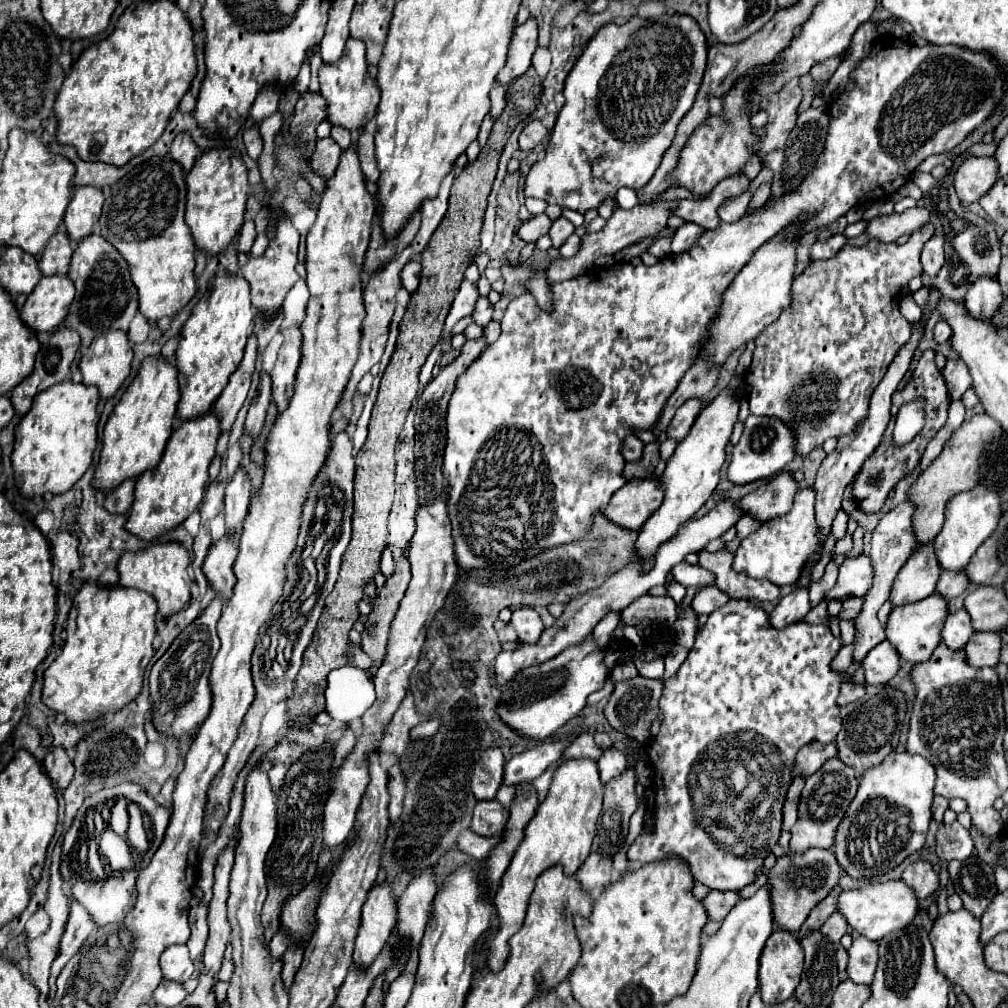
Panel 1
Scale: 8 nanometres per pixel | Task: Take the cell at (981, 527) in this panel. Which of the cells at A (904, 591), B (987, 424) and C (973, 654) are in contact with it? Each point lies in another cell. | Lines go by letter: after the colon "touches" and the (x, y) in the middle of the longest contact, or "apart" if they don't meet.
A: touches (935, 556)
B: touches (948, 503)
C: apart

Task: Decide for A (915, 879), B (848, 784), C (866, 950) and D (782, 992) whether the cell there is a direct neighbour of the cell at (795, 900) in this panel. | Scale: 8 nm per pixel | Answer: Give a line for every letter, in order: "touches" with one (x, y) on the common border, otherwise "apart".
A: apart
B: touches (814, 847)
C: apart
D: touches (787, 930)

